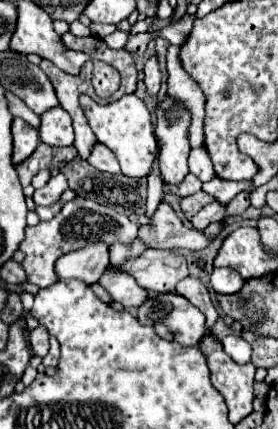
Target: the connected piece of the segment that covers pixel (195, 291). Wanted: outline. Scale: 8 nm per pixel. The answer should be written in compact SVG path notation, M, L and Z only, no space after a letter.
M186 277L184 281L180 281L176 285L176 293L184 295L192 305L196 305L206 315L206 327L208 329L214 327L214 323L218 321L218 311L214 309L212 301L210 301L210 295L208 295L208 289L202 285L200 279Z

